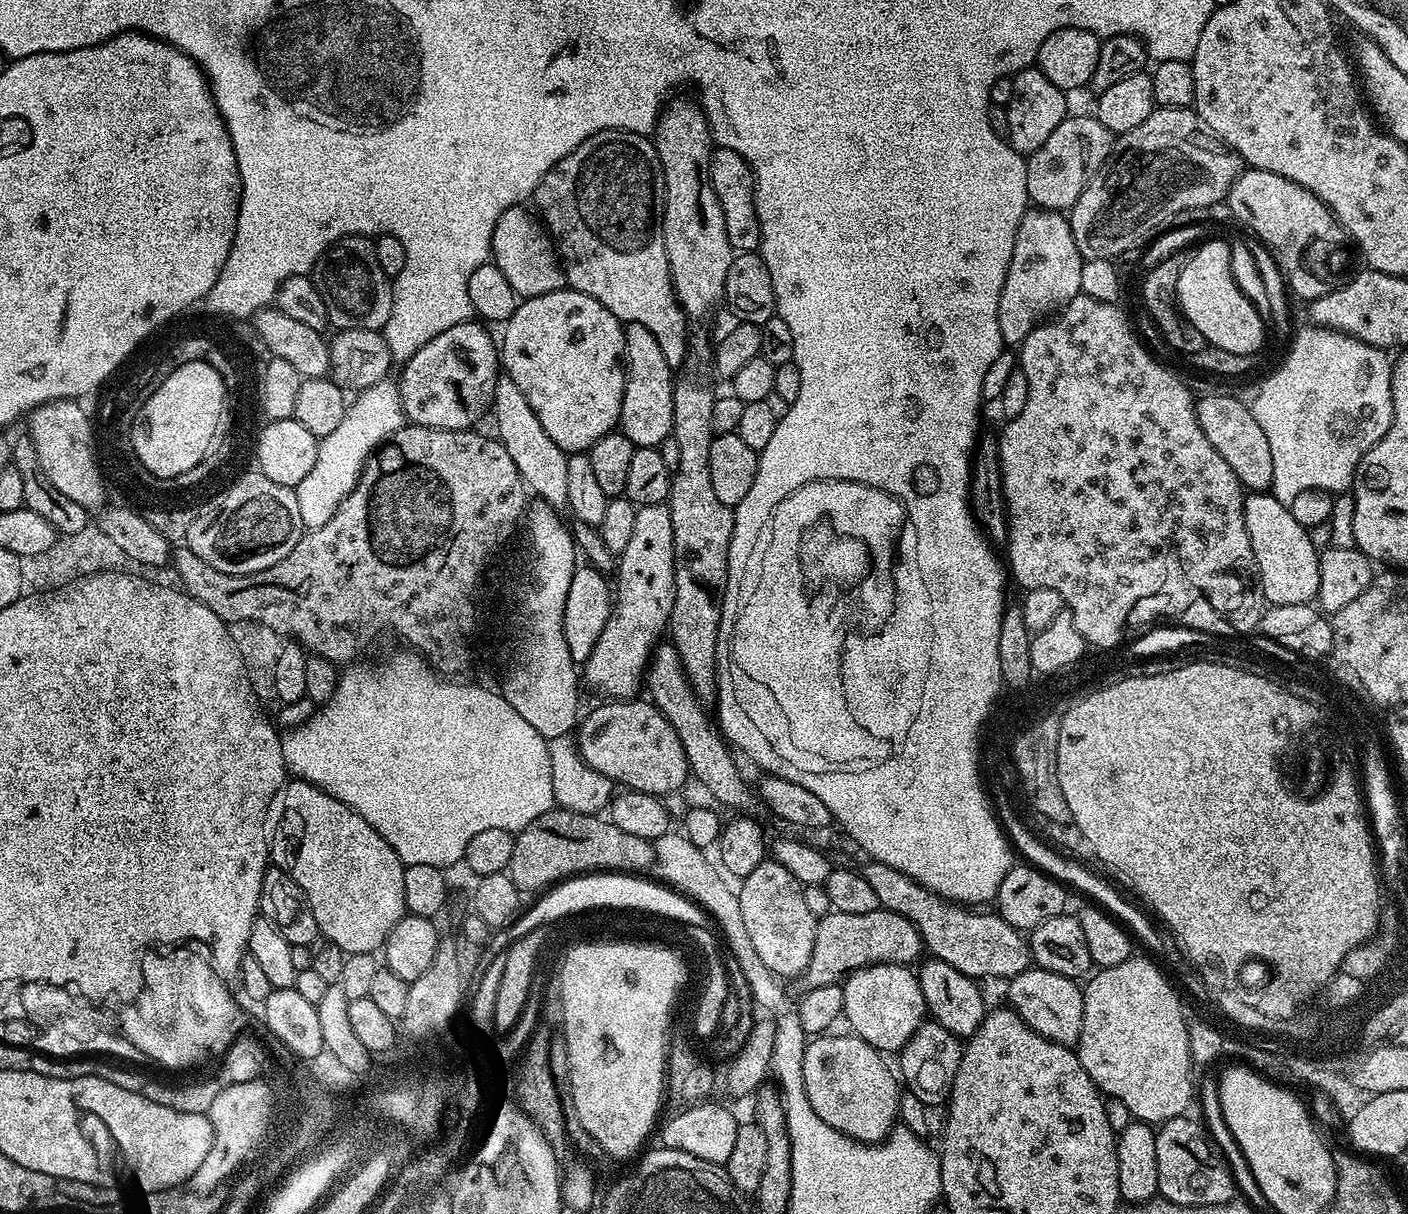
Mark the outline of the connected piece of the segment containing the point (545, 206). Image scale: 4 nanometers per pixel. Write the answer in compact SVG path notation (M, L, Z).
M615 128L614 130L606 130L594 134L590 138L586 138L582 142L582 146L578 146L570 154L566 154L566 158L562 158L551 170L542 178L542 182L536 187L534 204L540 207L538 211L539 219L542 221L545 229L550 233L555 245L556 251L564 265L564 278L567 287L586 294L590 298L594 298L598 302L602 302L602 306L606 306L606 310L610 310L610 314L614 314L614 318L618 318L621 325L627 326L637 324L638 326L646 326L646 330L650 330L650 334L654 334L654 338L658 338L658 346L662 346L662 354L666 354L669 364L679 366L690 352L690 321L684 315L682 306L678 302L678 298L672 289L672 279L670 278L670 266L666 258L666 246L662 238L662 218L664 217L664 172L660 168L660 159L656 153L655 143L647 136L639 136L633 132L623 132Z

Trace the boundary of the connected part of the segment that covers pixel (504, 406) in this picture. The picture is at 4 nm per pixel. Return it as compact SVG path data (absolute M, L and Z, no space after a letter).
M501 378L496 382L496 393L492 399L494 416L496 412L496 432L501 444L506 446L506 454L514 458L514 466L518 466L520 477L525 485L533 493L537 492L539 499L550 507L559 509L567 505L568 494L566 492L566 466L568 456L542 430L542 422L538 422L538 414L530 410L530 402L526 402L526 394L514 386L514 382L507 378Z

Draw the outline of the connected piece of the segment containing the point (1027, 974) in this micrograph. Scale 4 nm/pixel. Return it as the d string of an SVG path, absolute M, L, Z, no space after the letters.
M1029 966L1026 971L1007 981L1008 1000L1012 1011L1017 1012L1028 1028L1034 1029L1042 1038L1056 1044L1075 1045L1082 1030L1082 1006L1084 994L1075 979L1054 974L1045 968Z

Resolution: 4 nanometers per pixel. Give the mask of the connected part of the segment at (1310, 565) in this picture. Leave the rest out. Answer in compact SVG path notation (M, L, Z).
M1271 491L1253 492L1244 497L1244 521L1246 534L1250 534L1250 542L1256 559L1256 572L1260 576L1260 591L1269 605L1302 603L1311 605L1318 594L1318 562L1320 552L1310 542L1309 529L1303 528L1290 514L1288 505L1278 502Z

